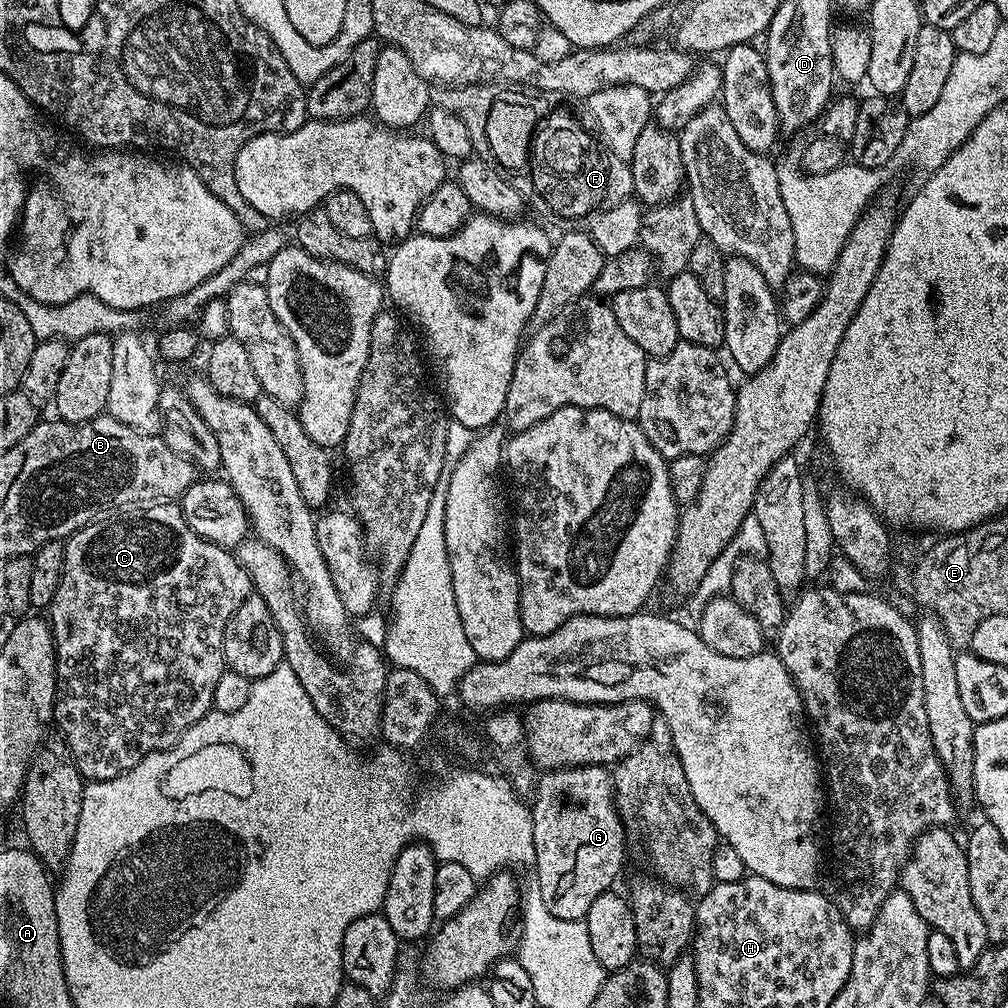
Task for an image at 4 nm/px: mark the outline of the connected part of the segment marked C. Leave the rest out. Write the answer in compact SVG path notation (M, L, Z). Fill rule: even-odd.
M157 502L147 506L140 506L131 514L112 514L107 518L101 518L85 528L79 528L77 532L72 533L63 541L64 546L64 569L62 570L62 578L58 582L58 590L54 594L50 607L47 609L46 616L52 626L52 635L56 638L56 707L54 709L54 724L60 727L59 735L62 737L64 745L70 750L70 754L74 758L74 762L78 766L80 775L88 782L99 782L109 780L110 778L118 778L128 768L133 768L138 762L142 762L142 758L146 758L146 754L151 752L161 752L167 748L172 748L180 741L180 736L190 726L194 726L194 722L198 722L208 712L213 711L212 699L214 698L214 686L218 686L218 678L222 678L222 674L226 671L224 662L224 635L226 634L226 622L234 614L234 610L238 610L238 606L242 606L242 602L246 602L248 596L253 595L252 579L246 574L246 570L236 560L235 555L229 549L216 545L206 538L202 538L193 528L189 526L184 517L184 511L176 502Z

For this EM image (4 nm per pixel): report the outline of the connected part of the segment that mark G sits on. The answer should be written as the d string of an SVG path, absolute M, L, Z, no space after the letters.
M587 764L577 768L553 768L545 771L536 781L536 795L531 797L530 807L532 810L532 825L534 826L534 846L536 847L536 862L534 871L540 881L538 887L542 894L544 908L554 914L554 918L563 920L583 920L590 910L590 905L594 903L594 898L598 898L602 893L609 891L612 884L620 876L620 871L624 868L624 832L626 825L620 819L620 813L616 811L616 798L612 790L612 777L607 767L599 764Z

